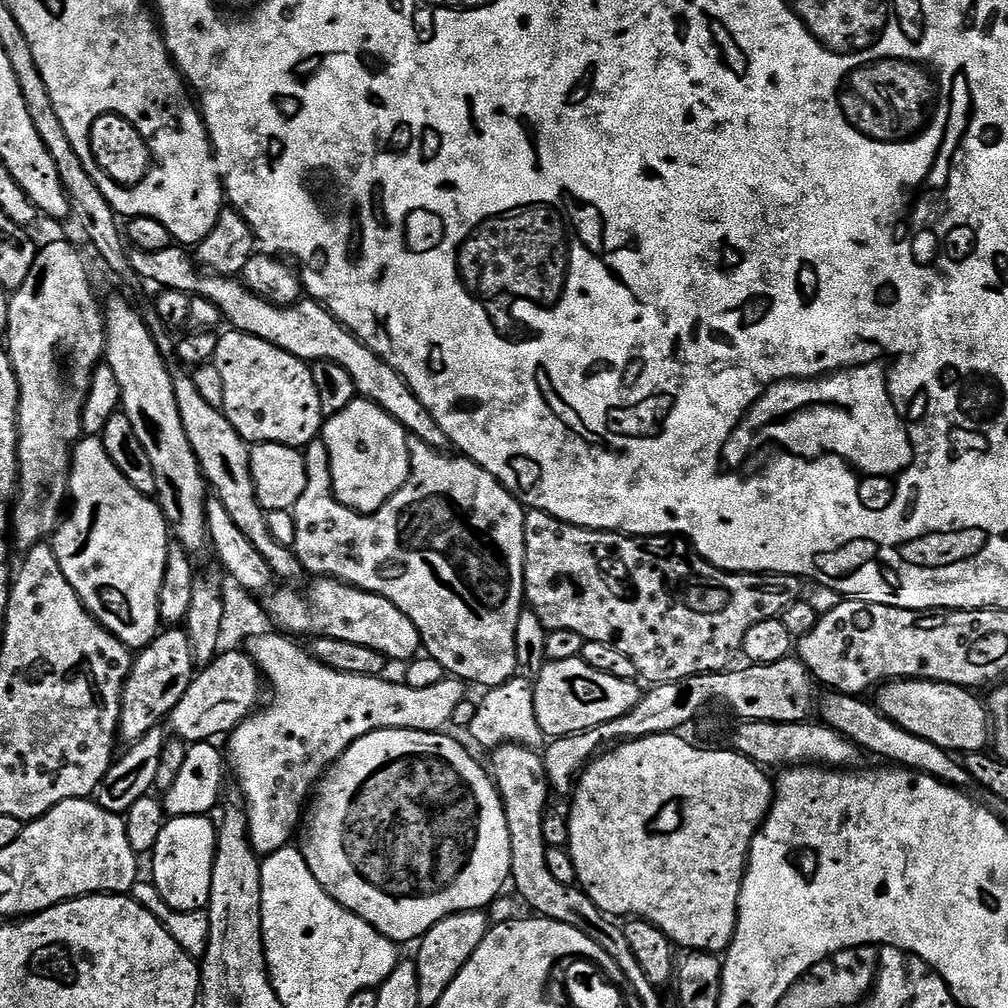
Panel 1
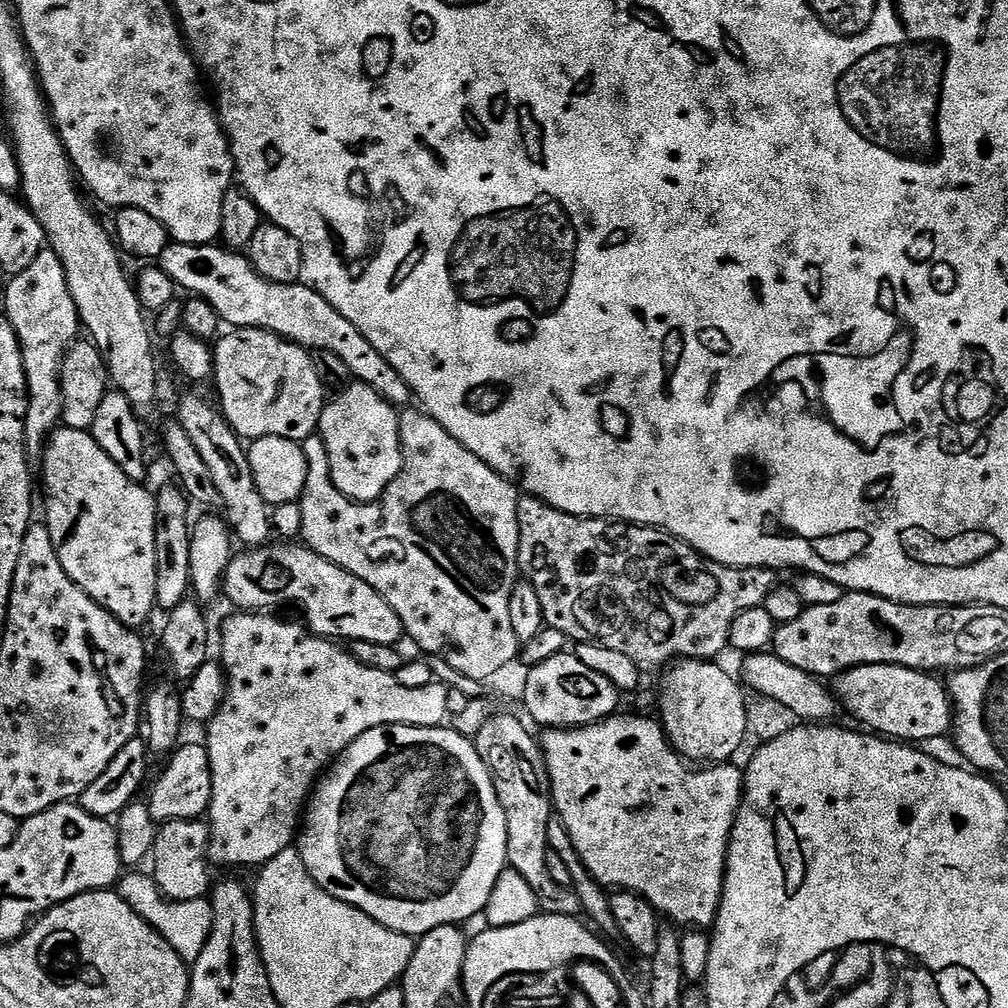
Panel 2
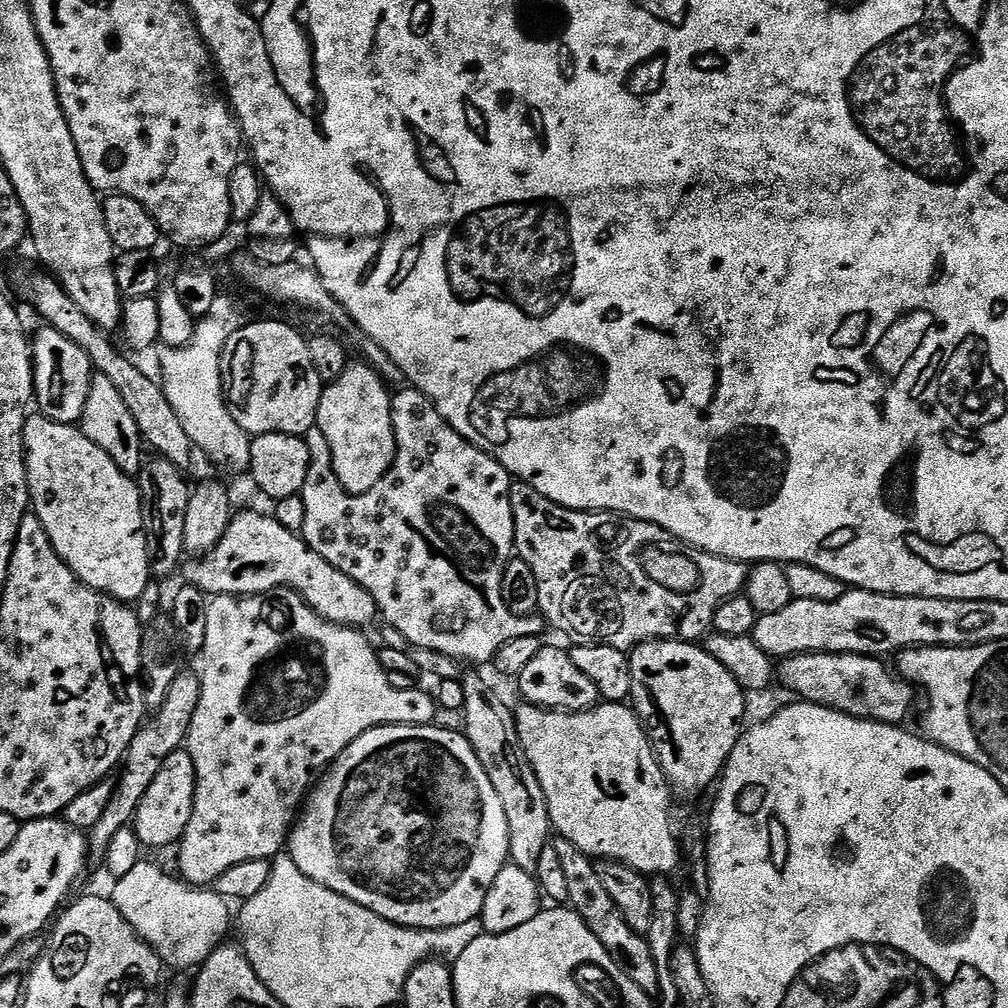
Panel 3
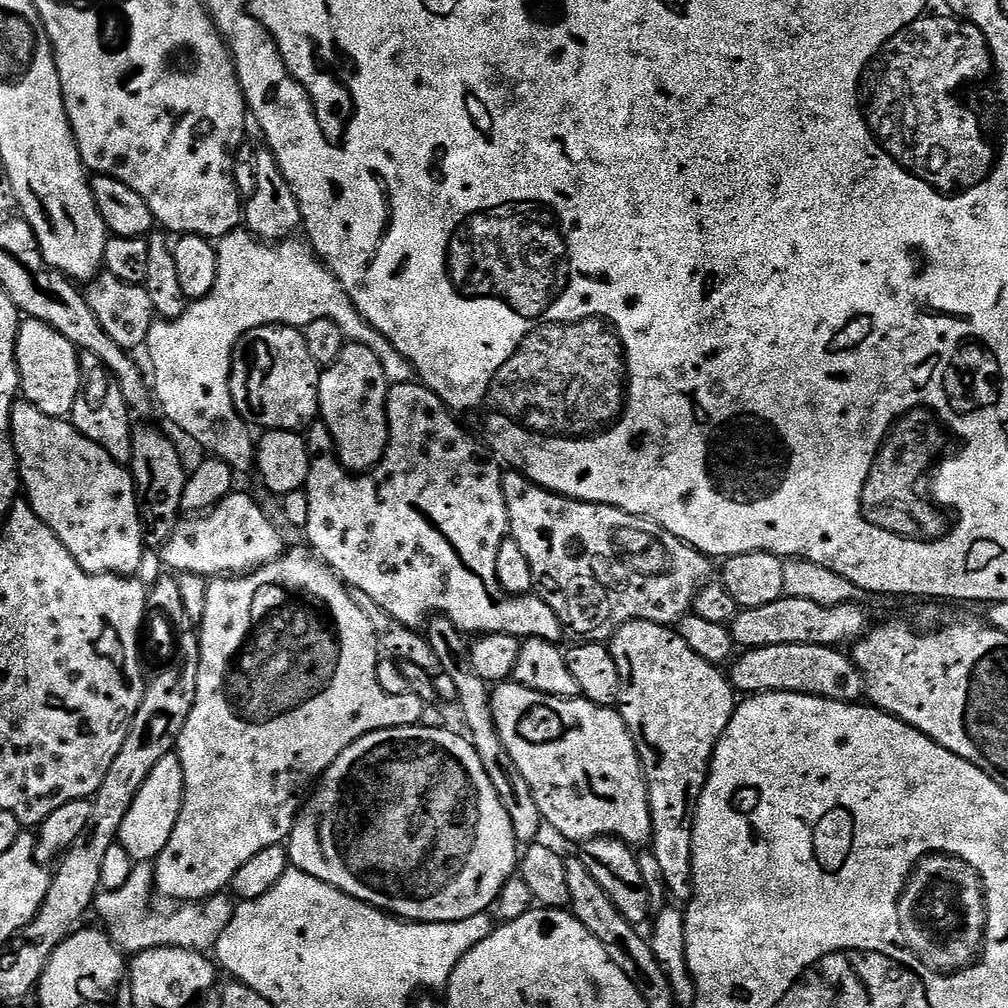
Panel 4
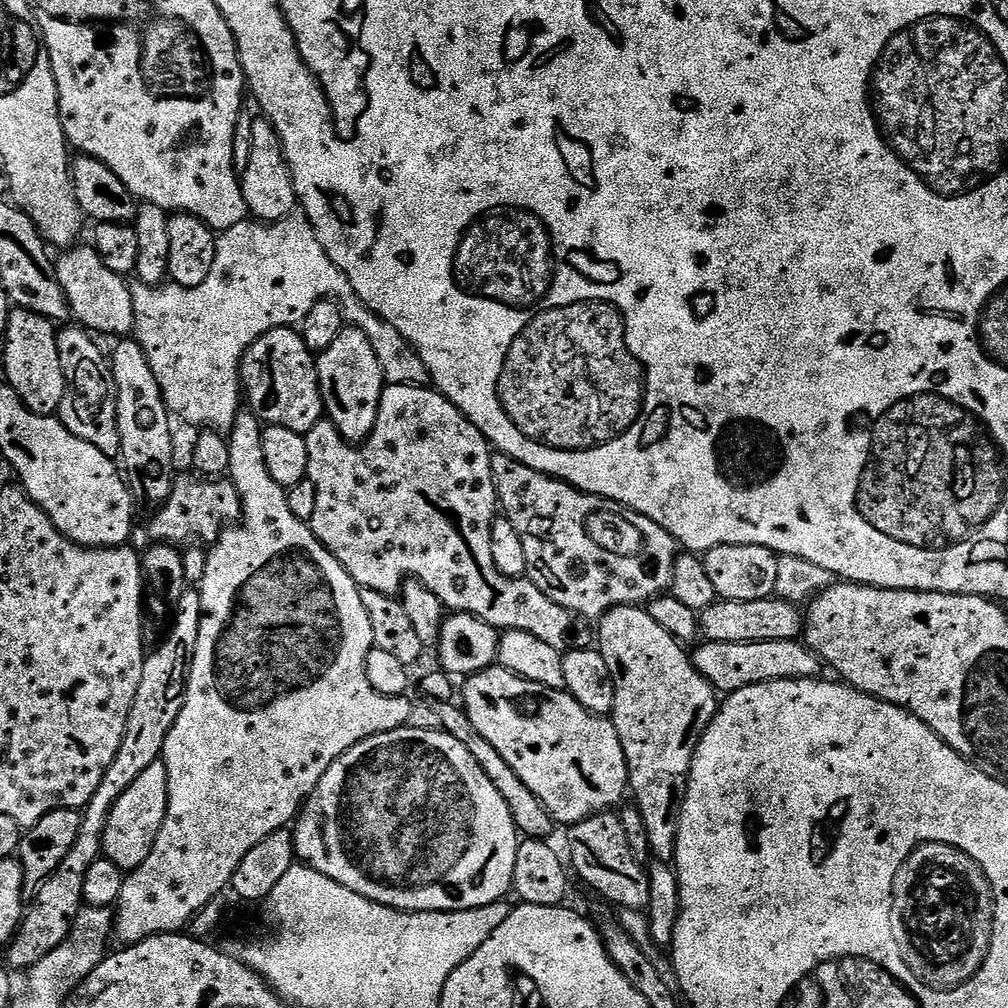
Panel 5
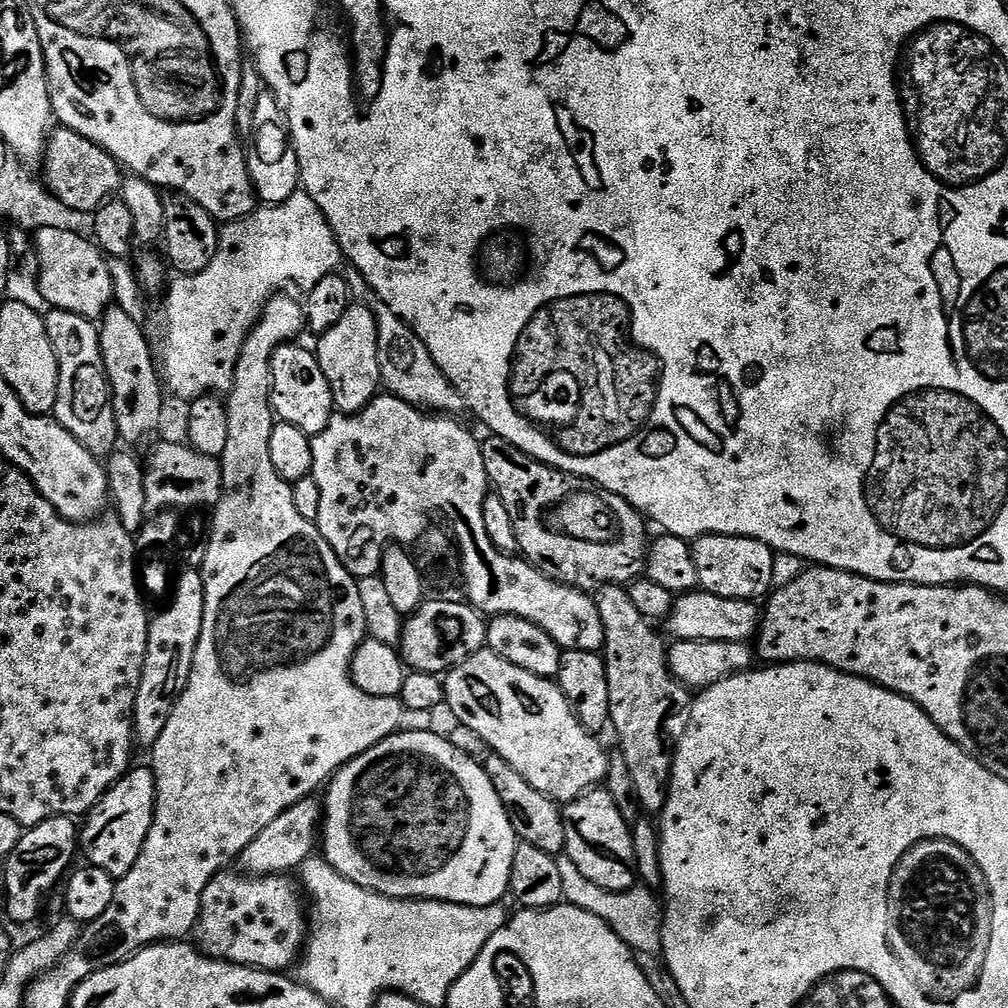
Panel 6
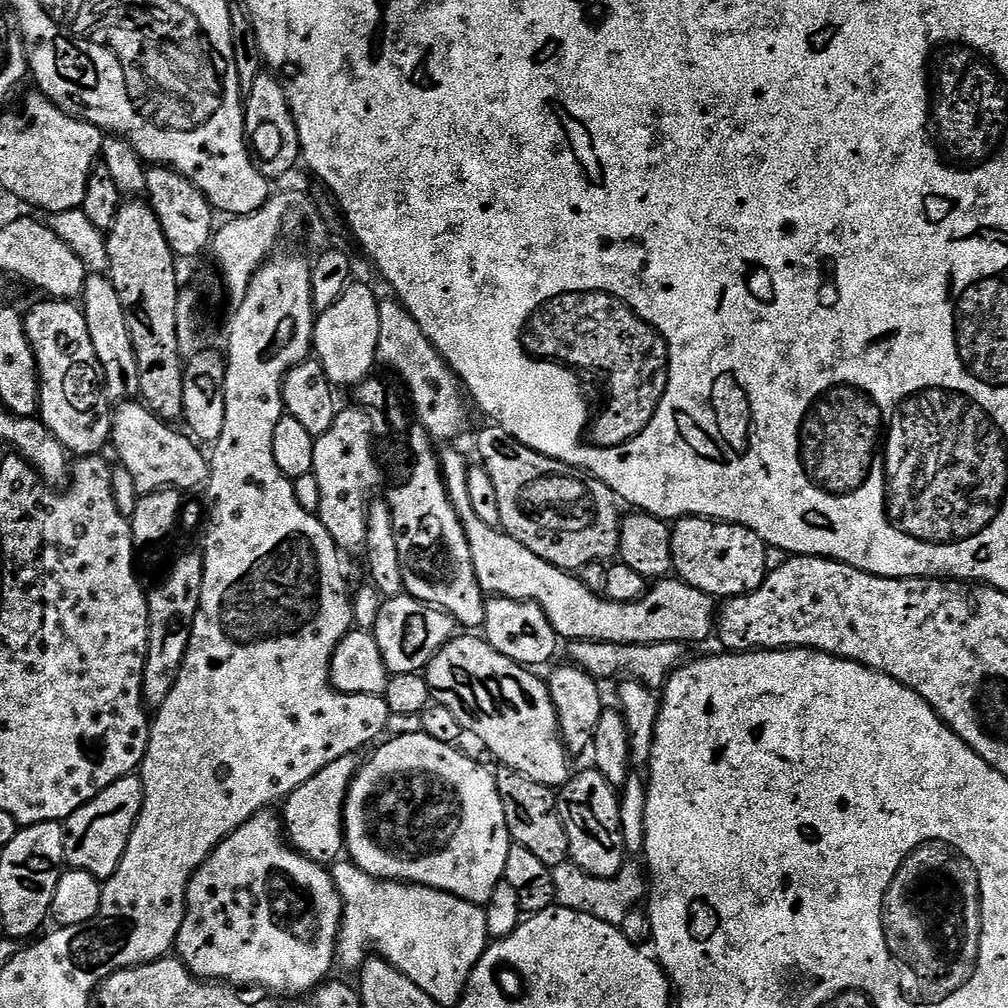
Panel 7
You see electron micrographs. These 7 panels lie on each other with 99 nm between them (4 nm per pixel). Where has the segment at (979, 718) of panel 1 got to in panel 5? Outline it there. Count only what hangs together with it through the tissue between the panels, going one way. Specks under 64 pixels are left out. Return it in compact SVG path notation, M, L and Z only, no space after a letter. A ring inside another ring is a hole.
M704 640L695 645L691 661L702 675L713 685L717 693L737 692L758 682L774 680L811 680L821 675L822 661L807 644L800 640L778 642L714 642Z

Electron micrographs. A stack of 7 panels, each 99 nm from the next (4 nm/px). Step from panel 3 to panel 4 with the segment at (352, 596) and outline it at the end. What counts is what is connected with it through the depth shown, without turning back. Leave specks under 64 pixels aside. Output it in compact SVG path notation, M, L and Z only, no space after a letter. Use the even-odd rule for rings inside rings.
M233 490L203 514L192 514L176 523L174 534L159 549L158 556L176 574L193 572L205 578L231 578L252 572L278 559L286 543L272 520L252 496Z

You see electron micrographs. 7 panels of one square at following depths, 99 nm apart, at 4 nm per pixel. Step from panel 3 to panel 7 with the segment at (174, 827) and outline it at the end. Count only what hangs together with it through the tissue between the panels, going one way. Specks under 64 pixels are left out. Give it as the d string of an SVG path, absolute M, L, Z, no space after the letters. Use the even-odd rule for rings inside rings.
M139 775L123 776L94 799L86 802L70 818L63 821L64 849L69 869L77 868L94 874L100 881L109 880L118 870L130 842L130 834L140 817L144 801L144 781Z

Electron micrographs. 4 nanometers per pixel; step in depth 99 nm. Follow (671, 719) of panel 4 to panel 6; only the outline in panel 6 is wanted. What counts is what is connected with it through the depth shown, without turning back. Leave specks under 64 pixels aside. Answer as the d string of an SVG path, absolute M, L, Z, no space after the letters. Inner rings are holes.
M602 584L593 591L592 597L604 630L602 655L610 693L609 723L618 738L620 758L626 762L627 770L630 772L634 799L645 813L656 814L664 807L664 797L671 776L671 755L668 749L666 750L662 738L664 724L676 704L686 704L690 696L687 689L667 669L666 644L663 644L661 638L653 632L653 625L635 609L627 591L616 584Z

